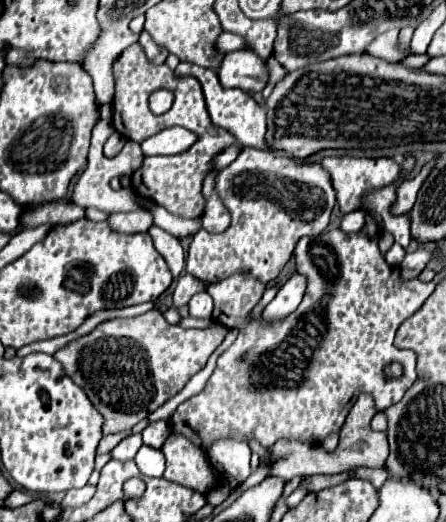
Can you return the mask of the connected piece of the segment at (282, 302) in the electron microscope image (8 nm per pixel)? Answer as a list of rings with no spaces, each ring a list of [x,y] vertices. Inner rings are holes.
[[[292,275],[276,293],[276,297],[272,299],[272,303],[266,305],[264,309],[264,323],[276,323],[286,319],[292,311],[296,311],[296,307],[300,305],[302,297],[306,291],[306,279],[304,275]]]

